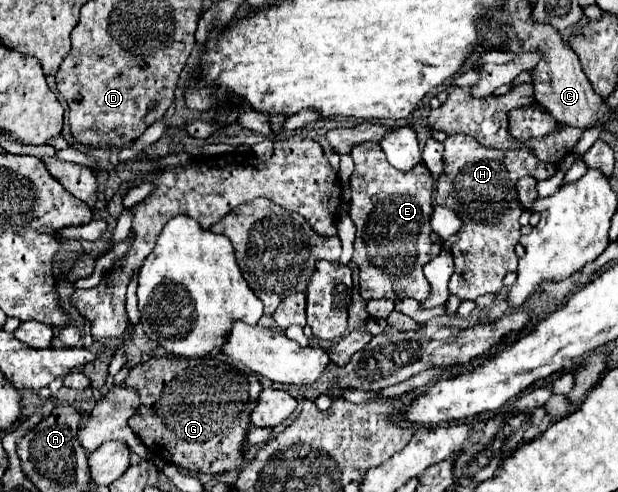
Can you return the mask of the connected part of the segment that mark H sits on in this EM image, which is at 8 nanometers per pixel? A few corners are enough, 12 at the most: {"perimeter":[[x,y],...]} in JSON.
{"perimeter":[[444,141],[436,203],[462,219],[448,291],[474,301],[516,271],[516,181],[530,149]]}

